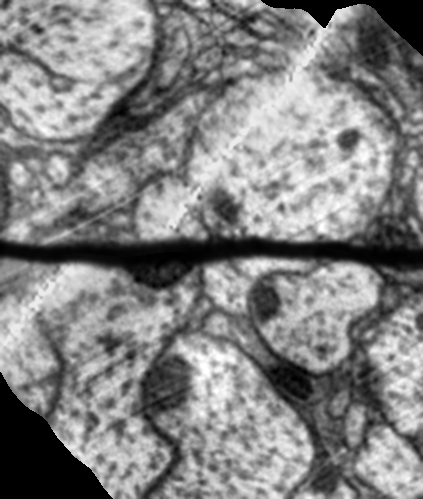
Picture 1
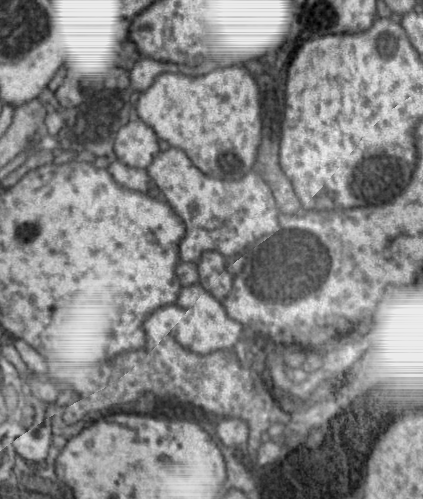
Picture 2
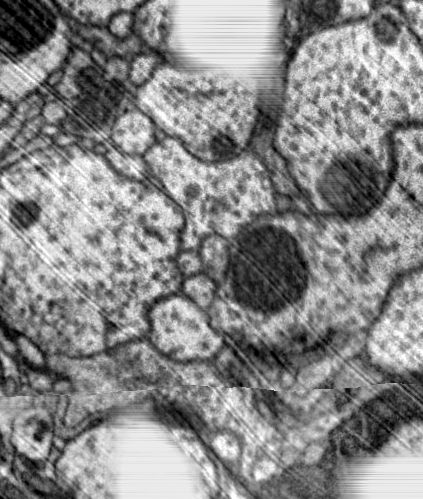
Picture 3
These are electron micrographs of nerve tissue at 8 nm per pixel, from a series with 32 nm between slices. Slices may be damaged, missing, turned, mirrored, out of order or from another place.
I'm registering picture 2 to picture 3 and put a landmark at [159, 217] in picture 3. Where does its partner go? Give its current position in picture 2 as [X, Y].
[163, 228]

